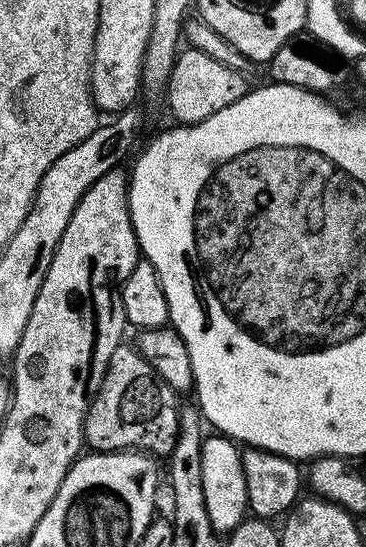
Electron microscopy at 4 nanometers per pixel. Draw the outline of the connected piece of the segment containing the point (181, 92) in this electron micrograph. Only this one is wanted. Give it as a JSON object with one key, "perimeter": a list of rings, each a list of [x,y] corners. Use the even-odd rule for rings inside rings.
{"perimeter":[[[189,46],[181,50],[174,61],[166,92],[168,107],[176,118],[173,120],[180,125],[191,125],[198,121],[206,121],[206,117],[218,113],[218,109],[234,105],[234,101],[241,99],[250,90],[250,84],[244,78],[241,72],[215,60],[214,57],[207,56],[197,48]]]}

